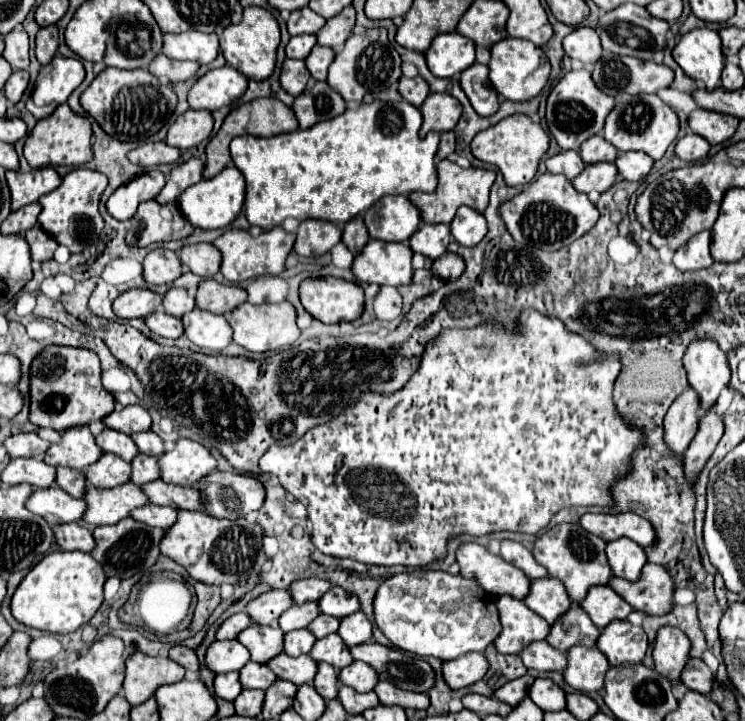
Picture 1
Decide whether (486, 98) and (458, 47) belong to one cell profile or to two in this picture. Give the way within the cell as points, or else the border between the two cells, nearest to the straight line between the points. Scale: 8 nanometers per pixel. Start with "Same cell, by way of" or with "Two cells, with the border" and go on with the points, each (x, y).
Two cells, with the border (458, 78), (459, 75), (461, 75), (461, 73), (464, 70), (466, 70), (466, 68), (469, 68), (470, 66), (472, 66), (472, 64), (477, 63)

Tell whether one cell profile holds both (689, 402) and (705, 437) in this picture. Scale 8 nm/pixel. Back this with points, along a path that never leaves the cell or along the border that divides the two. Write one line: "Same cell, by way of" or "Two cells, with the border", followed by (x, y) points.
Two cells, with the border (684, 455), (686, 453), (686, 448), (688, 448), (690, 442), (692, 442), (694, 436), (696, 435), (696, 432), (698, 431), (702, 410)

